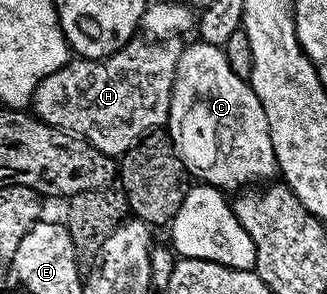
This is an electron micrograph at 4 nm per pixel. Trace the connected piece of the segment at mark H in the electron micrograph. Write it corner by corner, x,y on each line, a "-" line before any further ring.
168,36
164,40
147,39
146,44
125,44
105,60
71,59
60,70
46,75
37,84
30,103
33,115
53,128
64,129
81,137
106,156
121,157
147,132
159,129
169,121
176,66
184,47
183,41
180,41
178,36

